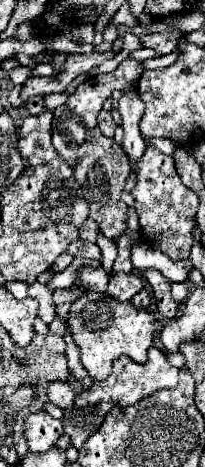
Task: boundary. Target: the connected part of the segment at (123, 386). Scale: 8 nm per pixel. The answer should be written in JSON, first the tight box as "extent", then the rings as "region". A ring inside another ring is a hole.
{"extent":[62,346,178,450],"region":[[[156,346],[150,348],[146,364],[136,364],[128,356],[120,356],[118,360],[114,360],[112,374],[106,380],[94,382],[88,390],[84,388],[74,396],[74,406],[64,410],[64,418],[62,418],[64,434],[70,436],[72,444],[80,450],[82,444],[86,442],[86,438],[92,436],[100,428],[100,422],[108,416],[108,404],[118,406],[118,408],[126,408],[126,406],[136,404],[140,398],[150,396],[156,390],[174,388],[176,384],[178,384],[178,368],[174,368],[166,360],[166,354],[160,348],[156,348]]]}

